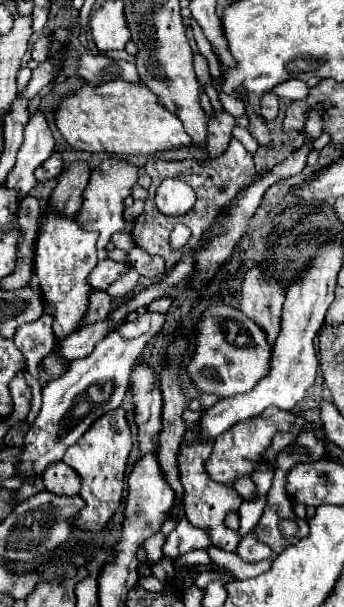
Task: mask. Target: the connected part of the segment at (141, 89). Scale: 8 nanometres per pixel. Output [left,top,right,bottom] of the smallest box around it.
[54,78,190,154]

